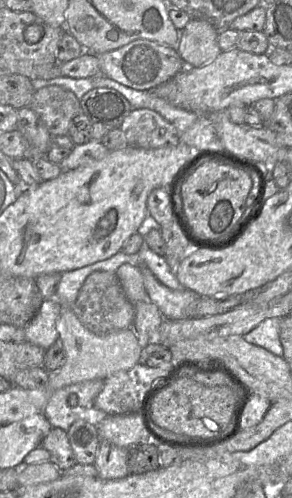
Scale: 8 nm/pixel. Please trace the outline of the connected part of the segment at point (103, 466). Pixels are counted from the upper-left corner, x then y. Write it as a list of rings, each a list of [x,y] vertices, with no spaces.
[[[101,440],[94,461],[98,477],[105,480],[121,479],[130,474],[128,469],[129,450]]]

